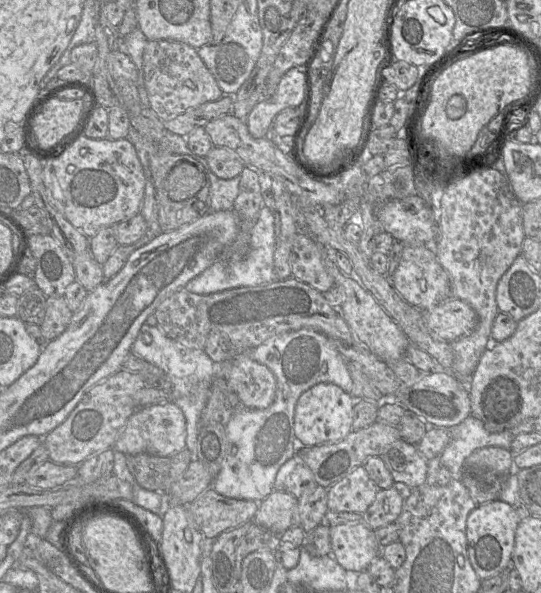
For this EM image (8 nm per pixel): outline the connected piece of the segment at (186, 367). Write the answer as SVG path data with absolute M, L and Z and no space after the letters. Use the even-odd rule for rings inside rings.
M146 322L142 325L138 337L131 347L131 353L161 369L172 383L172 402L182 410L186 420L186 449L190 451L192 460L196 459L200 417L209 396L216 364L204 350L186 347L167 337L158 326L150 326ZM144 333L149 333L152 337L149 345L143 341Z

